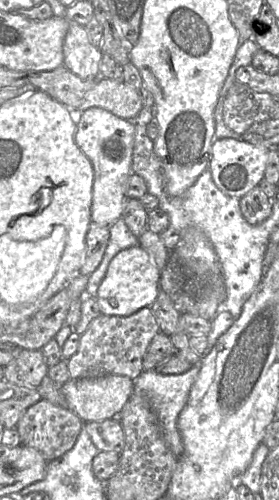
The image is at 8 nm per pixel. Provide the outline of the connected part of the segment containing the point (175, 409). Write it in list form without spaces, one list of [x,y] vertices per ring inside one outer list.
[[[193,365],[191,369],[182,374],[160,374],[155,370],[143,371],[134,381],[135,392],[143,394],[149,400],[152,409],[157,415],[163,432],[163,438],[175,455],[179,458],[183,453],[183,443],[177,427],[179,414],[185,407],[190,390],[199,374],[200,366]]]

